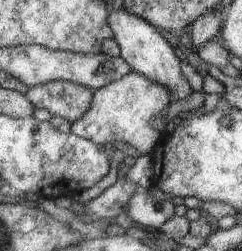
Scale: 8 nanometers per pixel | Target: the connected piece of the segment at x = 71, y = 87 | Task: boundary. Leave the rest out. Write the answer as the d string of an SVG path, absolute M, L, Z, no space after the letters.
M56 80L33 85L26 95L36 109L47 109L72 123L87 112L93 93L94 90L86 86Z

